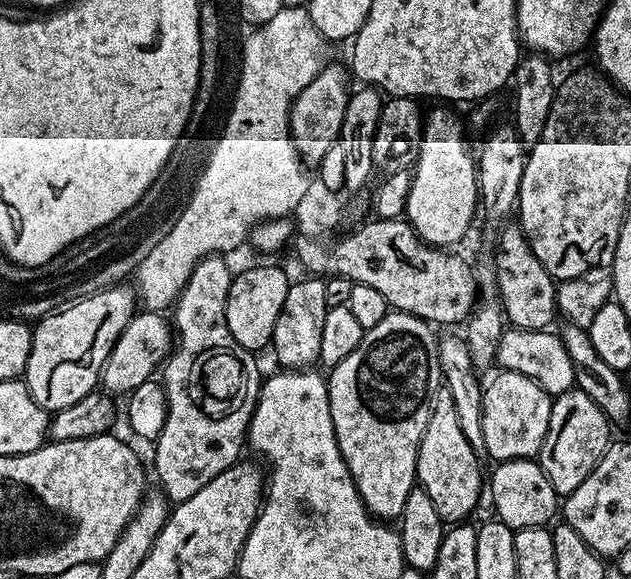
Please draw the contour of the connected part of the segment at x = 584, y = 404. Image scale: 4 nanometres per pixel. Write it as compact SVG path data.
M574 387L552 398L549 432L537 461L557 495L566 497L585 481L610 446L611 430L610 419L583 390Z

